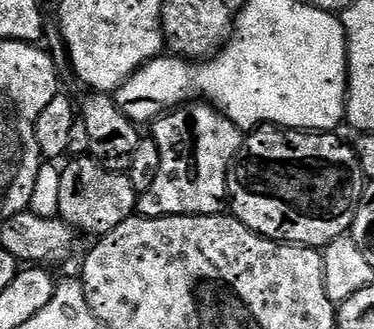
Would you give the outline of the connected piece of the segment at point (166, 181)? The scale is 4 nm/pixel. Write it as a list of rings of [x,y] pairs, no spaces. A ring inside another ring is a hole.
[[[191,101],[153,120],[152,137],[160,149],[160,173],[152,189],[138,196],[137,214],[149,219],[169,215],[220,215],[228,203],[226,182],[244,132],[208,103]]]

